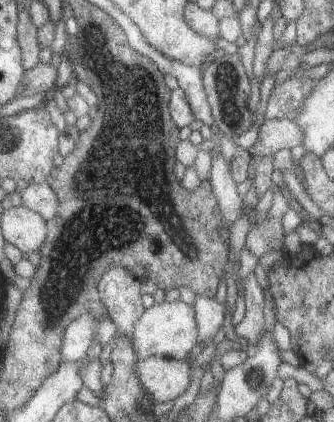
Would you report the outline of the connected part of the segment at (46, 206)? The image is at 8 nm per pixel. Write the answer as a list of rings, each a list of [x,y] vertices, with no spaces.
[[[30,183],[19,192],[21,206],[36,212],[45,221],[56,216],[58,200],[52,188],[44,183]]]

